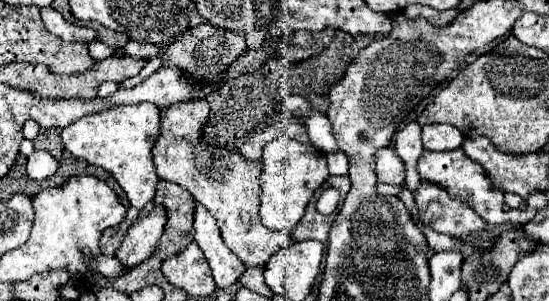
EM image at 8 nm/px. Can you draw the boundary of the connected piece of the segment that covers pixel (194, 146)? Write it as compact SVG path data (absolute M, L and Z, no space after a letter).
M189 100L169 106L161 120L161 138L153 152L157 176L161 180L179 184L203 204L217 220L225 246L237 254L245 266L265 266L269 256L289 246L289 232L275 232L261 226L259 218L259 172L261 160L247 160L237 150L225 148L213 140L205 140L205 126L209 124L207 100Z

